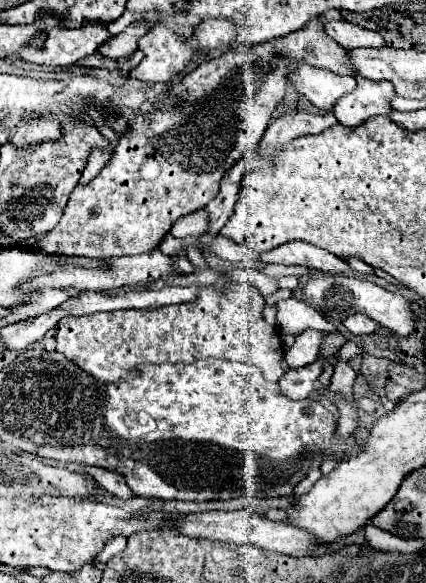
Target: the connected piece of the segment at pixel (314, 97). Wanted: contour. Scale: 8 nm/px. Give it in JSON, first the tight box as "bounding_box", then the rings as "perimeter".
{"bounding_box":[287,59,355,111],"perimeter":[[[293,59],[287,67],[287,81],[323,111],[331,111],[339,97],[355,89],[355,77],[351,75],[337,75],[329,69],[319,69],[313,65],[297,65]]]}

